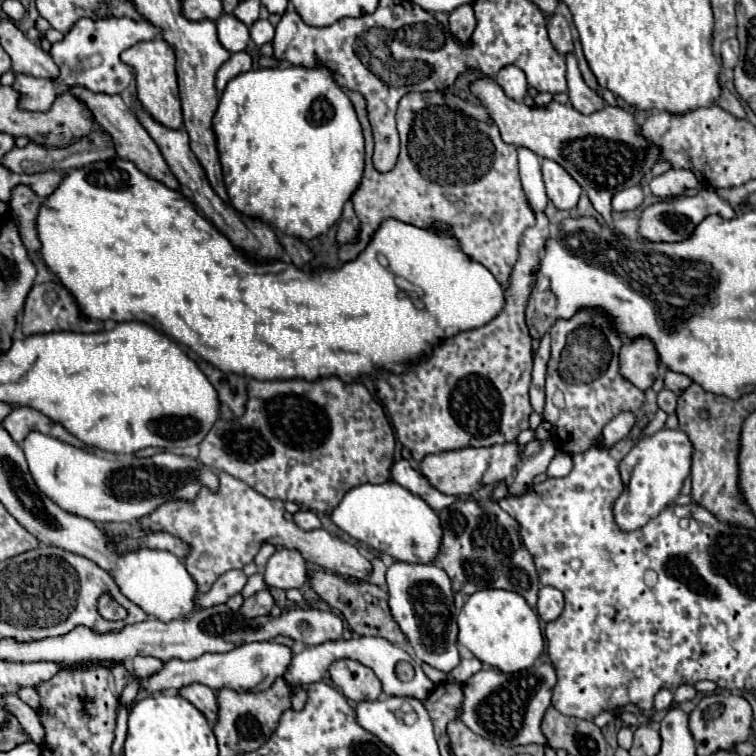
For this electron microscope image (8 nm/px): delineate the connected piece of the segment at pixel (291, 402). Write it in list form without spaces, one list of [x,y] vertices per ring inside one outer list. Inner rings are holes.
[[[338,376],[318,378],[312,382],[302,378],[262,382],[250,380],[248,396],[250,400],[242,418],[218,420],[208,432],[208,436],[202,440],[198,454],[198,460],[202,464],[246,482],[250,488],[268,498],[298,502],[314,512],[334,510],[344,498],[344,494],[356,486],[368,482],[380,484],[390,480],[396,438],[382,404],[372,398],[366,386],[358,380],[342,382]]]

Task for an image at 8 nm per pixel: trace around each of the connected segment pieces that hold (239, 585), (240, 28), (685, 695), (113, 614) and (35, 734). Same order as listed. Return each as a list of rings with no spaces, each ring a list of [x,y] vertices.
[[[230,570],[230,572],[222,574],[214,582],[210,592],[196,596],[196,610],[206,610],[206,608],[212,608],[212,606],[218,606],[218,604],[226,604],[228,598],[242,592],[246,580],[248,578],[242,570]]]
[[[222,14],[216,20],[216,28],[218,28],[218,40],[228,52],[234,54],[234,52],[246,50],[246,46],[250,42],[250,32],[236,16]]]
[[[680,686],[674,692],[674,702],[680,704],[680,702],[686,702],[686,700],[692,700],[694,696],[696,696],[696,688],[694,686]]]
[[[104,592],[98,598],[98,614],[106,620],[124,620],[126,618],[126,610],[122,606],[118,606],[118,602],[108,592]]]
[[[4,696],[4,706],[8,708],[8,710],[12,710],[14,714],[16,714],[16,718],[22,722],[22,726],[24,726],[24,730],[30,734],[30,738],[32,738],[32,742],[36,742],[38,746],[42,746],[44,744],[44,726],[40,726],[40,718],[38,718],[38,714],[28,706],[28,704],[24,704],[18,696]]]

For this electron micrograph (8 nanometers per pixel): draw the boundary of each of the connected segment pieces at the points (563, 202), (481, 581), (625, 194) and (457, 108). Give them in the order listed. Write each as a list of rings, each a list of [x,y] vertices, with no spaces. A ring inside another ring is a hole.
[[[542,160],[542,174],[550,202],[560,210],[572,210],[582,192],[578,182],[554,160]]]
[[[460,500],[452,504],[450,508],[444,508],[438,512],[440,522],[442,522],[442,548],[436,558],[436,564],[450,576],[452,580],[452,590],[462,592],[466,596],[486,590],[486,588],[500,588],[500,590],[510,590],[520,594],[532,608],[536,608],[538,600],[538,590],[540,590],[540,580],[538,580],[538,570],[532,562],[532,556],[528,554],[526,546],[520,540],[518,534],[518,522],[506,514],[496,502],[490,500]]]
[[[632,186],[626,190],[620,190],[612,198],[612,208],[616,212],[626,212],[626,210],[636,210],[644,202],[644,190],[640,186]]]
[[[348,92],[366,138],[366,168],[358,190],[352,196],[360,218],[360,242],[340,248],[340,264],[352,262],[366,250],[372,234],[384,218],[400,218],[420,228],[446,228],[462,252],[486,266],[506,288],[508,274],[518,258],[518,240],[534,224],[520,178],[516,146],[500,138],[496,124],[480,104],[470,104],[446,92],[408,92],[396,112],[400,132],[400,158],[390,174],[376,174],[372,168],[372,130],[366,118],[366,102],[360,92]]]

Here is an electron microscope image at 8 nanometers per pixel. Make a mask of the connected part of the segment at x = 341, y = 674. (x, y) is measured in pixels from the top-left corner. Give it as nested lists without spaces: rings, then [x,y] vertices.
[[[356,660],[334,662],[330,666],[330,678],[334,686],[338,686],[342,694],[354,702],[376,700],[382,694],[382,686],[376,674]]]

